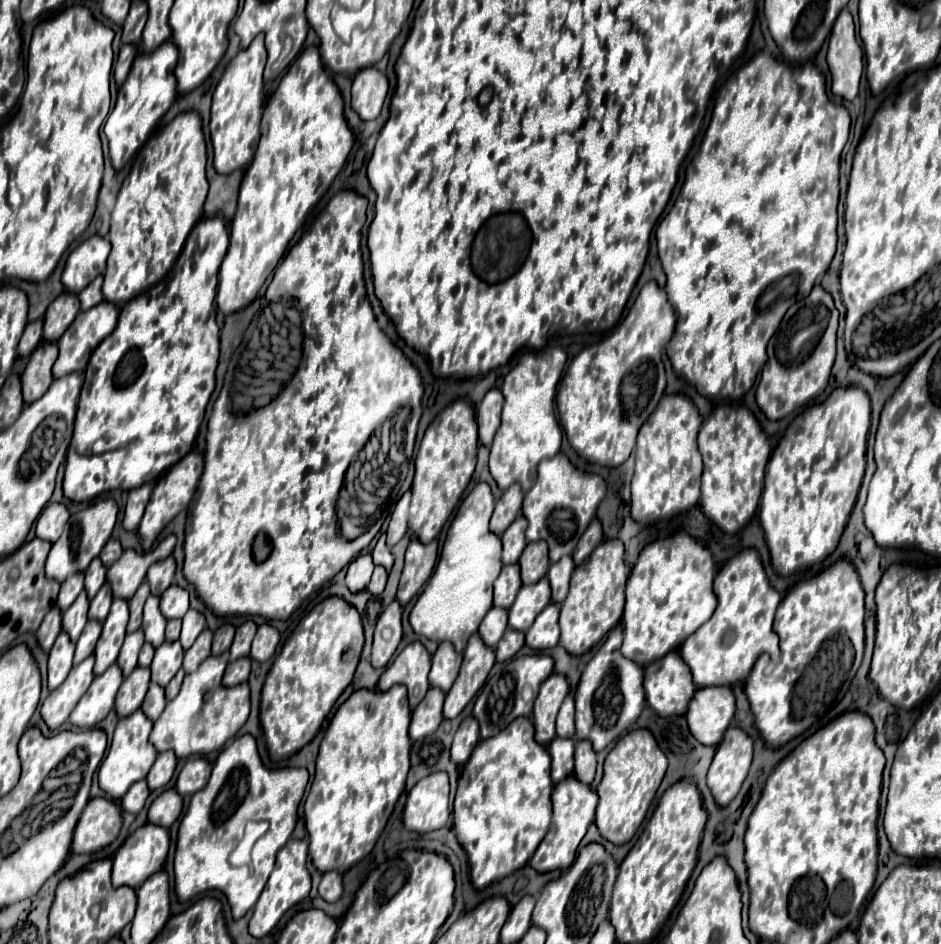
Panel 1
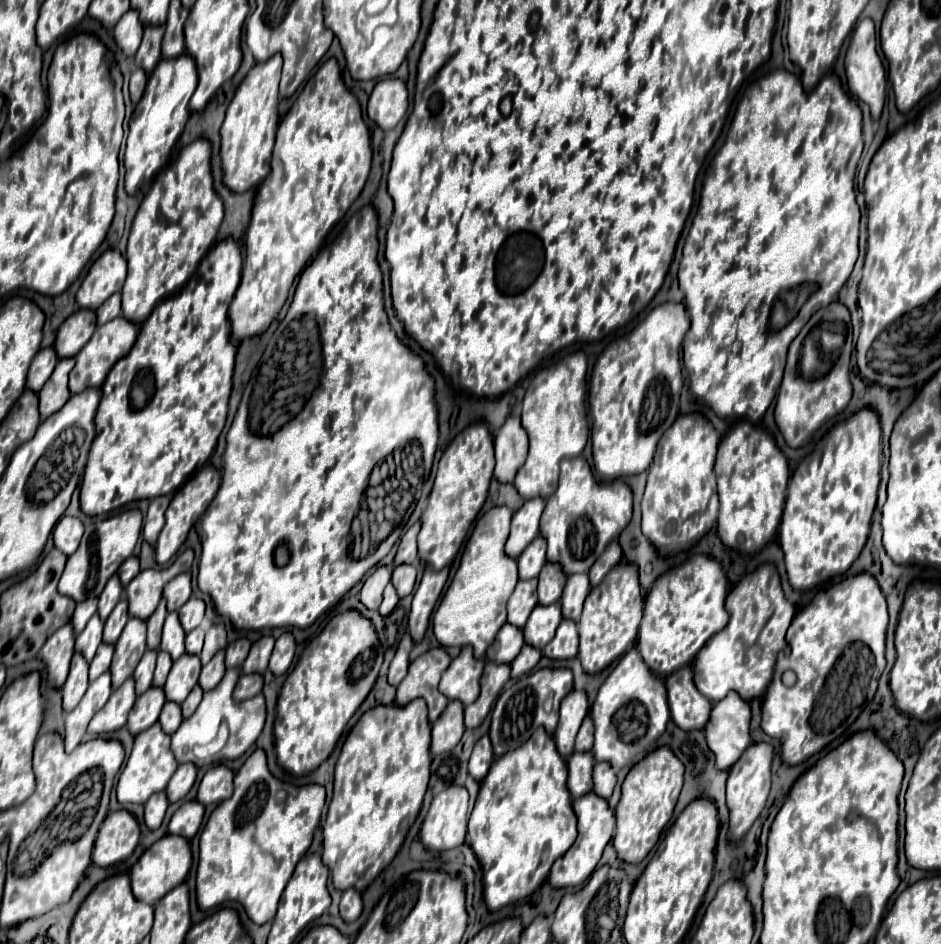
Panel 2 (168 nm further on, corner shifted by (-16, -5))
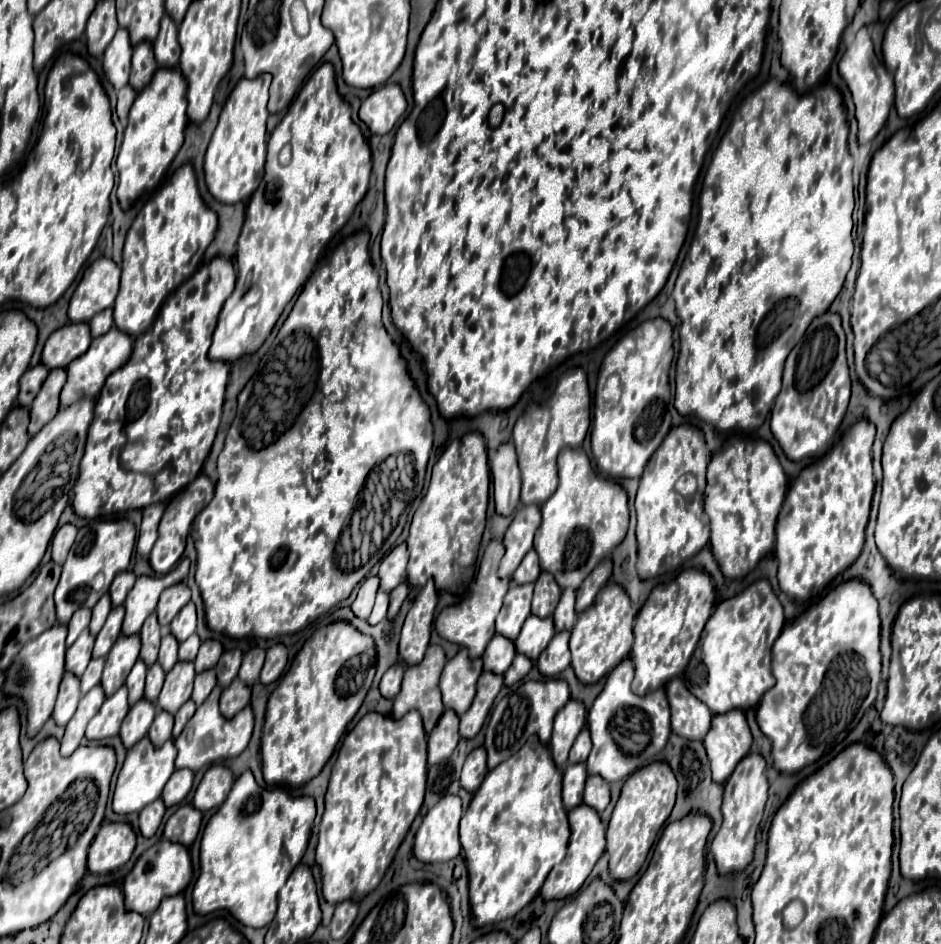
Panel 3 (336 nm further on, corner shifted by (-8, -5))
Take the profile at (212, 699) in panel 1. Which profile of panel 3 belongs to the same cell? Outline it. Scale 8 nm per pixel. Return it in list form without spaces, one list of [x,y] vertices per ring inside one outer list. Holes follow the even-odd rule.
[[[216,685],[216,689],[212,689],[212,693],[208,695],[208,699],[204,701],[204,705],[200,705],[194,713],[194,717],[188,721],[188,725],[184,727],[184,733],[180,733],[180,737],[174,739],[174,745],[178,749],[178,757],[176,757],[176,769],[188,767],[192,771],[198,771],[204,765],[210,765],[218,759],[230,759],[240,755],[250,737],[252,737],[252,727],[254,727],[254,715],[252,715],[252,707],[244,707],[240,713],[236,713],[236,717],[226,719],[220,709],[218,709],[218,697],[220,697],[220,685]],[[210,737],[210,743],[204,745],[200,749],[200,745],[204,743],[204,739]]]

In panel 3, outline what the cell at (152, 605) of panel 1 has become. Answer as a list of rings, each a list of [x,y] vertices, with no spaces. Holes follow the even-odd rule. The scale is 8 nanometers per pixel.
[[[164,631],[164,633],[166,635],[162,637],[158,663],[162,665],[164,671],[170,671],[174,667],[174,663],[178,661],[178,641],[176,641],[176,637],[172,637],[172,633],[168,633],[168,631]]]

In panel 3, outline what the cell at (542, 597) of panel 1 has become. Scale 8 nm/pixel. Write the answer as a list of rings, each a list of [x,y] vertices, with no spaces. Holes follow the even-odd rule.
[[[530,615],[522,625],[522,631],[520,631],[518,639],[514,641],[516,651],[524,653],[532,661],[536,661],[538,655],[546,649],[546,645],[554,637],[554,633],[556,633],[556,629],[554,629],[552,617],[542,619],[542,617]]]

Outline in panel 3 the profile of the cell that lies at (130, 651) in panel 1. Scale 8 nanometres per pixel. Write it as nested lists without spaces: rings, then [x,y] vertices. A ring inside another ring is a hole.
[[[136,661],[136,665],[132,667],[128,679],[126,679],[126,687],[128,687],[128,701],[130,705],[134,705],[136,701],[140,701],[144,697],[144,677],[146,677],[146,665],[144,661]]]

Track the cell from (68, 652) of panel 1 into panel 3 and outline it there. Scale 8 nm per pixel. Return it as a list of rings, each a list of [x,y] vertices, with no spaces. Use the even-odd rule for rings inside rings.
[[[64,673],[64,679],[60,683],[60,693],[58,693],[58,699],[56,699],[56,707],[54,707],[54,721],[58,725],[66,725],[70,721],[70,717],[74,715],[76,711],[76,705],[80,701],[82,693],[80,693],[80,679],[74,675],[74,673]]]

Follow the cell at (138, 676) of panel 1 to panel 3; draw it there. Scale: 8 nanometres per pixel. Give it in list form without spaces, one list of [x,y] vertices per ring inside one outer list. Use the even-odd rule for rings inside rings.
[[[140,699],[134,707],[130,707],[128,717],[124,719],[124,725],[120,729],[120,737],[126,749],[130,749],[148,733],[154,715],[156,715],[156,705],[148,699]]]

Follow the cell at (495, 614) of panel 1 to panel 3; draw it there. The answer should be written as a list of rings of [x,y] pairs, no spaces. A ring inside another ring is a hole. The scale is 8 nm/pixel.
[[[494,635],[492,641],[488,643],[482,661],[484,661],[484,671],[492,671],[492,673],[506,673],[506,669],[510,667],[512,659],[516,655],[514,643],[504,637],[504,635]]]

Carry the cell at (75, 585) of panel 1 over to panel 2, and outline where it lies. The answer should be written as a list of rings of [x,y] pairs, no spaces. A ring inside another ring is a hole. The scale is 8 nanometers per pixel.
[[[90,597],[88,601],[82,601],[82,603],[76,605],[76,611],[74,611],[74,617],[72,617],[74,633],[80,633],[86,627],[90,617],[96,613],[96,605],[98,605],[96,597]]]

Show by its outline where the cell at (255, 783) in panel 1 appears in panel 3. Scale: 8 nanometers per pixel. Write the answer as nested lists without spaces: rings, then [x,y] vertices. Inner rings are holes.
[[[246,769],[232,785],[224,805],[210,817],[200,841],[200,875],[192,905],[200,915],[228,909],[248,927],[266,927],[276,915],[276,895],[300,863],[316,817],[312,797],[292,797],[282,789],[262,789]]]

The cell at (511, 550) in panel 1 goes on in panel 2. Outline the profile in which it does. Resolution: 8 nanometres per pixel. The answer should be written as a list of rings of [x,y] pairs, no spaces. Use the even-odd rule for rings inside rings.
[[[536,537],[528,549],[518,557],[518,569],[520,569],[520,579],[534,579],[540,575],[542,567],[546,563],[546,541],[544,537]]]

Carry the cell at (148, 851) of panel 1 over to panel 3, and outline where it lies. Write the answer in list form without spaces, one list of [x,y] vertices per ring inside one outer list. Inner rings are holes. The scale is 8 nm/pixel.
[[[160,839],[154,843],[150,849],[146,849],[132,871],[124,879],[124,897],[126,897],[126,907],[130,911],[136,911],[144,917],[152,915],[154,909],[160,905],[160,901],[168,895],[176,895],[186,889],[186,885],[192,879],[192,863],[188,849],[180,843],[172,843],[168,839]]]

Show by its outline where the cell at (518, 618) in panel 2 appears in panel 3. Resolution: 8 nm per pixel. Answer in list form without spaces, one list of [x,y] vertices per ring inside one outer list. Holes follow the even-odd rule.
[[[512,585],[504,597],[504,605],[496,617],[496,633],[516,639],[520,633],[522,623],[530,615],[530,601],[532,601],[534,585]]]

